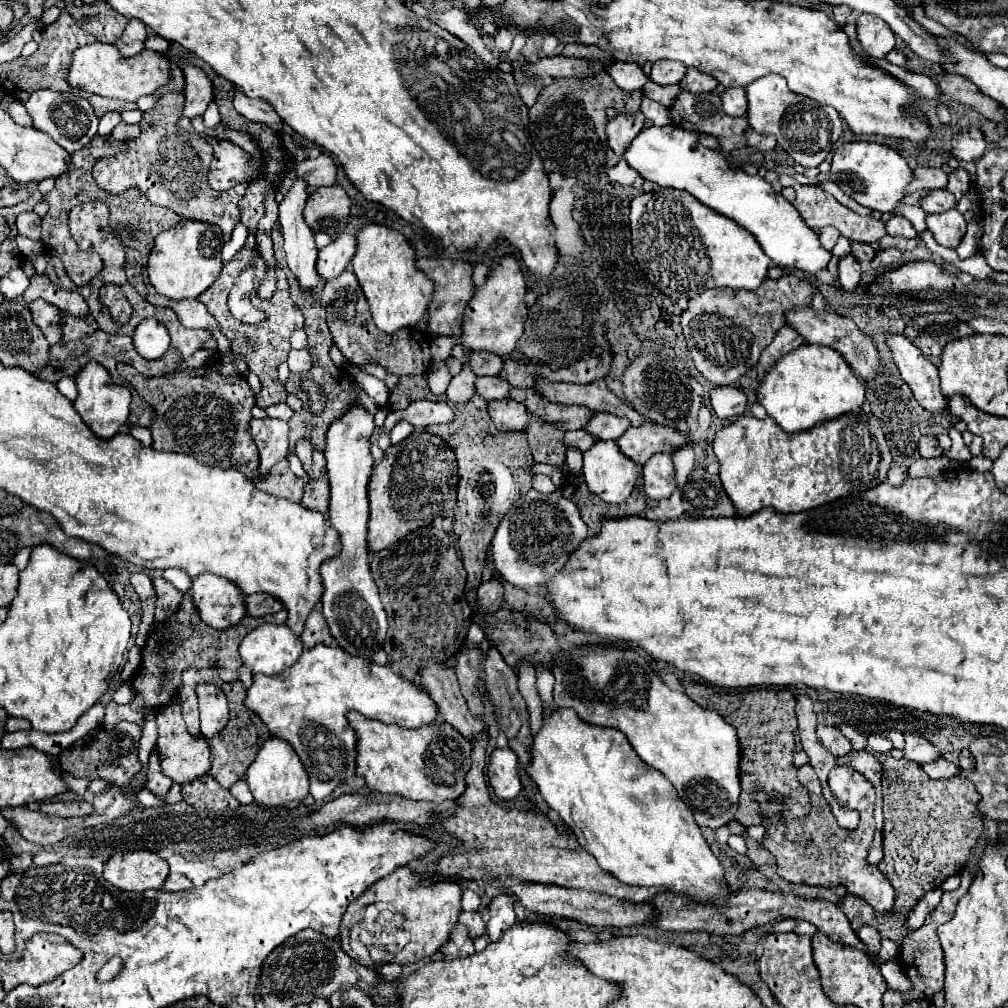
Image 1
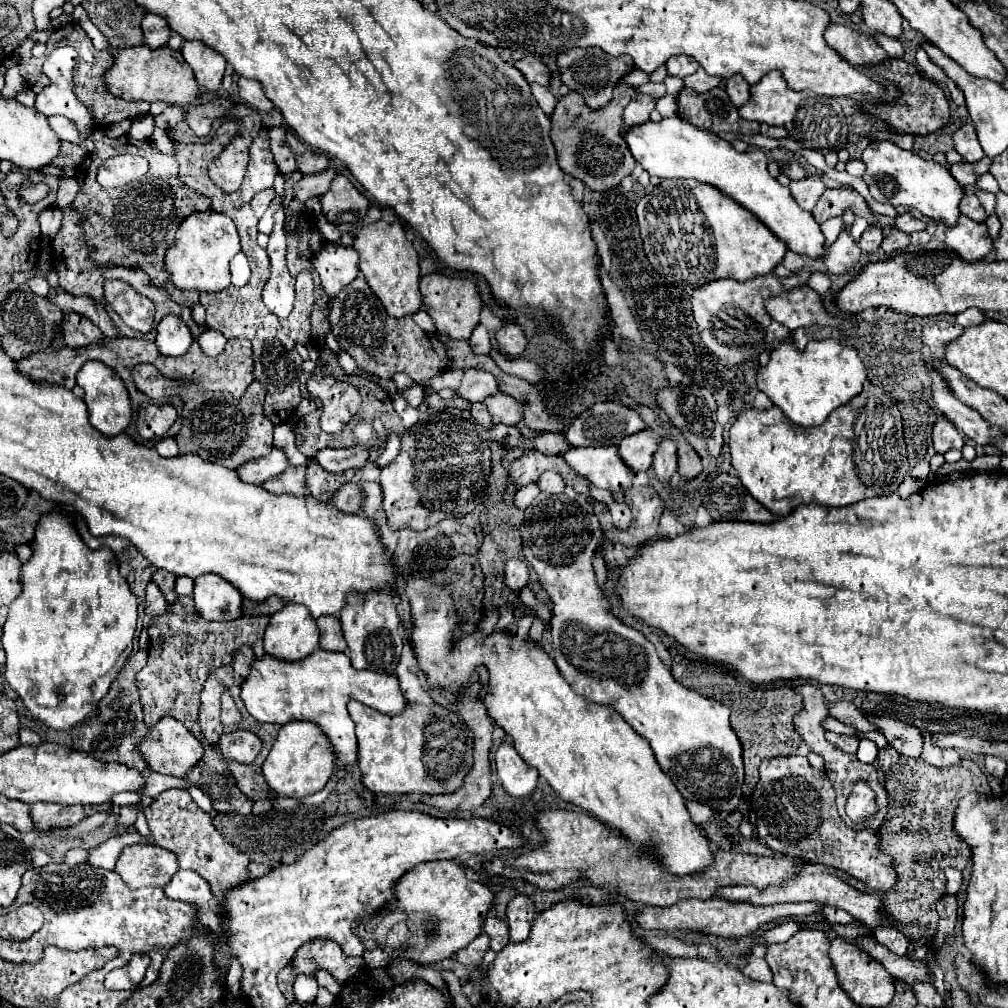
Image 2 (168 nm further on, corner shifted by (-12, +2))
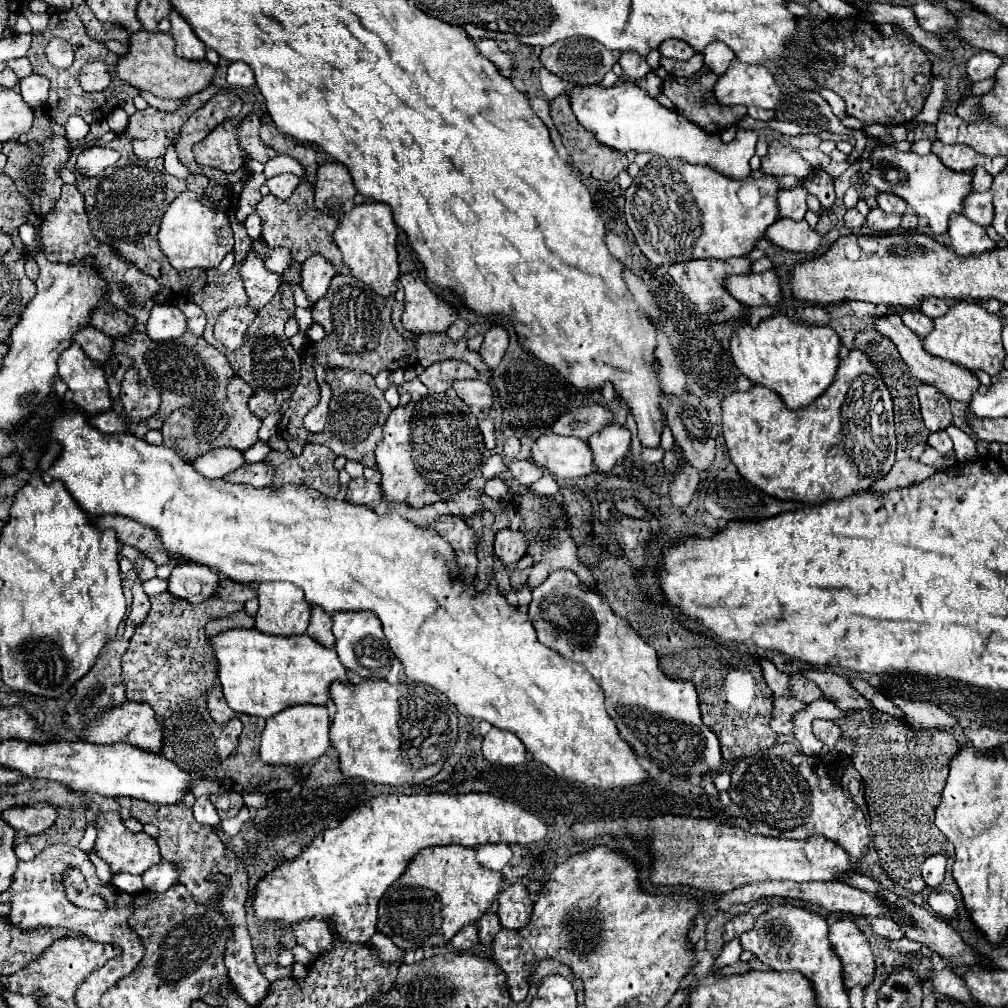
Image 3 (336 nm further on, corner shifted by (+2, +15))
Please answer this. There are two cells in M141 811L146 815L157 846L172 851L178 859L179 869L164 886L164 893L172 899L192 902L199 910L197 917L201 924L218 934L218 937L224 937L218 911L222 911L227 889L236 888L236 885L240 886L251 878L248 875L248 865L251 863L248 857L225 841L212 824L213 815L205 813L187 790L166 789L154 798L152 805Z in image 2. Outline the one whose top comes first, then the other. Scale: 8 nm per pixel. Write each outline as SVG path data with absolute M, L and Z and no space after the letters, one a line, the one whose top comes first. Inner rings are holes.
M166 789L154 798L152 805L141 811L146 815L150 833L157 846L172 851L178 859L179 868L192 870L209 882L216 911L222 911L227 889L236 888L236 885L240 886L251 878L248 875L248 865L251 862L246 854L225 841L212 824L213 815L205 813L187 790Z
M179 868L168 885L163 888L166 896L184 902L192 902L199 910L197 917L205 928L210 928L218 937L224 937L221 931L221 918L213 908L213 894L209 882L192 870Z

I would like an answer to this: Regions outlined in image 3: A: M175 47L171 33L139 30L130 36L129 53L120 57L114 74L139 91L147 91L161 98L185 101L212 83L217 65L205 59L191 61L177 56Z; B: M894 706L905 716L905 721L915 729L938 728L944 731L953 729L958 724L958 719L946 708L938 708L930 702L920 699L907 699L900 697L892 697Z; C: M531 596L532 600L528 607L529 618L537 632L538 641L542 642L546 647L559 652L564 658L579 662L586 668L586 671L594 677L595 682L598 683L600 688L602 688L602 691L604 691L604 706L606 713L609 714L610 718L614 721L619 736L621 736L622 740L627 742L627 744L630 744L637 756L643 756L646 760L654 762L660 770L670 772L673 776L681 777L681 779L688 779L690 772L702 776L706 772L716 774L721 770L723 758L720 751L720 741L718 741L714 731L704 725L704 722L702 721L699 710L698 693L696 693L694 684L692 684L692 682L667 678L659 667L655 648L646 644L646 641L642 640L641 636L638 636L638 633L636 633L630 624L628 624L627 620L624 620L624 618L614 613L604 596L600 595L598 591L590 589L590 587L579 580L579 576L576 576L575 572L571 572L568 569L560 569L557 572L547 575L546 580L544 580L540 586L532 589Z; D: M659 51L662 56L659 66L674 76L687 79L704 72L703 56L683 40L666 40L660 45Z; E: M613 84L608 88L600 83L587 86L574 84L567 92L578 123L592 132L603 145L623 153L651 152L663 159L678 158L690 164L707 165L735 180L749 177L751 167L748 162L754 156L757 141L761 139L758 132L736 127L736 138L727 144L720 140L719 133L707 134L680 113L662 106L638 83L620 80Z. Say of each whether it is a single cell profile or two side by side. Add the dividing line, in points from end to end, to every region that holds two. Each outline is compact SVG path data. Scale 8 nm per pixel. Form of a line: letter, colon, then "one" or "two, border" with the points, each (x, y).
A: one
B: one
C: one
D: two, border (696, 53), (684, 60), (662, 57)
E: one

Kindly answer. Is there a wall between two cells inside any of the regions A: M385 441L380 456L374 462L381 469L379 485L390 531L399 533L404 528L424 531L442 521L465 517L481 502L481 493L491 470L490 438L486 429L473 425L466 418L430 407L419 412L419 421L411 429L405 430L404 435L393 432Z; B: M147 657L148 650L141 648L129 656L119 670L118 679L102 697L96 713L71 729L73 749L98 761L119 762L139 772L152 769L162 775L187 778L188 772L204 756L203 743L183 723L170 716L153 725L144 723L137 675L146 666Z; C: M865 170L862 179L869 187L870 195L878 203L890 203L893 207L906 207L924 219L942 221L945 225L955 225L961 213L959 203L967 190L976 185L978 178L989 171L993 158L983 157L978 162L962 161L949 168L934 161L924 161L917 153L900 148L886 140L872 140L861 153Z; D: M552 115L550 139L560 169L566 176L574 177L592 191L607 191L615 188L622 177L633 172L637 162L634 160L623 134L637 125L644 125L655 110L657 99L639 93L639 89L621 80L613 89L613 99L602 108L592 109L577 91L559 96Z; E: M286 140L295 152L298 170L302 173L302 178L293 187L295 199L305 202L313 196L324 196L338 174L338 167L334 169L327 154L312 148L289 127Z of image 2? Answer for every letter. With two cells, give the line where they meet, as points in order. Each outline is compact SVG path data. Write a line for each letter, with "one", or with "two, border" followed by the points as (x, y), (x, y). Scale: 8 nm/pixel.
A: two, border (401, 436), (399, 451), (381, 470)
B: two, border (150, 725), (137, 747), (137, 750), (144, 759), (144, 763), (149, 768)
C: two, border (949, 168), (951, 176), (962, 187), (967, 189)
D: two, border (639, 94), (625, 106), (620, 115), (620, 132), (622, 134)
E: two, border (330, 163), (322, 171), (302, 174)

